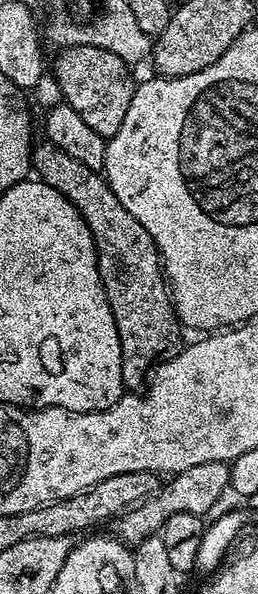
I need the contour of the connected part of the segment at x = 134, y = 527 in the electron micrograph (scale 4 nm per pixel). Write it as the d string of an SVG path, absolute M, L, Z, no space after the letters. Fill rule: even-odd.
M211 462L210 464L194 464L194 468L186 468L186 472L175 475L172 482L163 487L155 496L147 498L139 506L132 507L131 510L121 514L115 519L115 533L120 541L129 544L140 542L148 538L151 534L159 534L163 530L166 520L178 512L190 512L201 516L207 515L207 510L212 510L216 506L216 501L230 490L232 481L232 471L229 463Z

